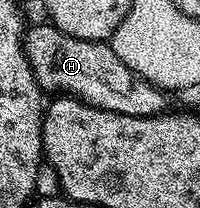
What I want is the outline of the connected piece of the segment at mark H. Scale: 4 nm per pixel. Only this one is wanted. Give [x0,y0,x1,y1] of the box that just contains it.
[24,22,169,117]

